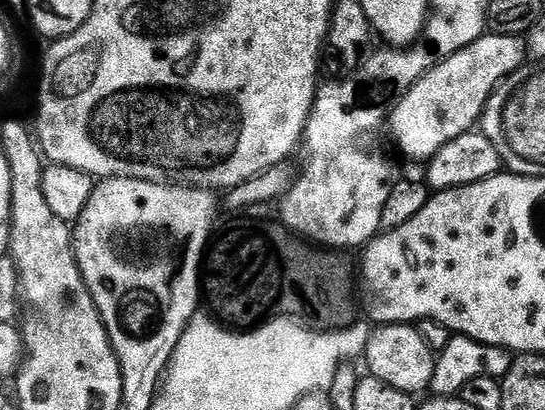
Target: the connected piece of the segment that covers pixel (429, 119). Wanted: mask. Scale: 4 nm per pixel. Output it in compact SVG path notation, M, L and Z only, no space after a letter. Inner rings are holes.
M490 31L480 39L468 43L468 47L441 58L408 92L397 98L398 106L390 113L390 129L394 132L394 141L398 144L399 151L414 161L426 163L436 155L436 151L440 151L440 147L471 132L477 126L474 124L483 120L486 104L494 88L517 69L523 68L522 60L525 57L528 57L528 45L521 36Z

